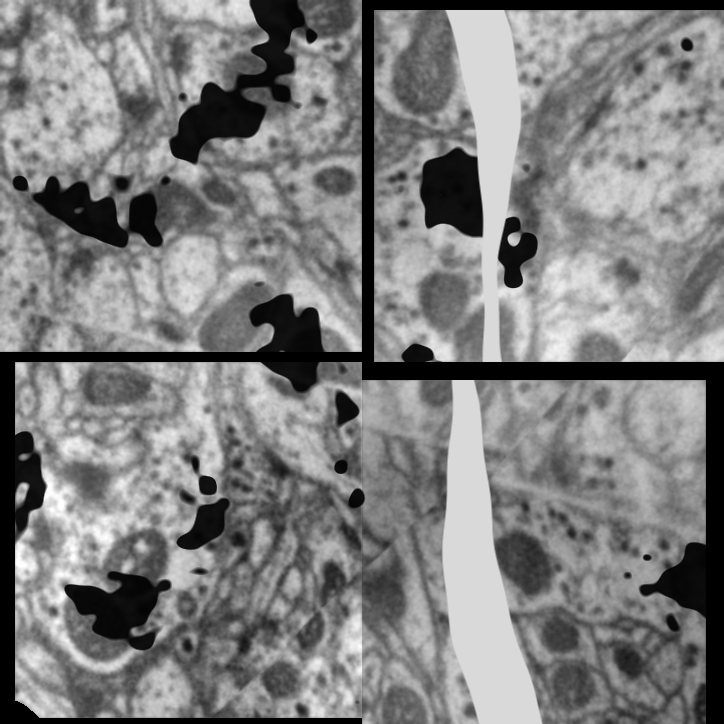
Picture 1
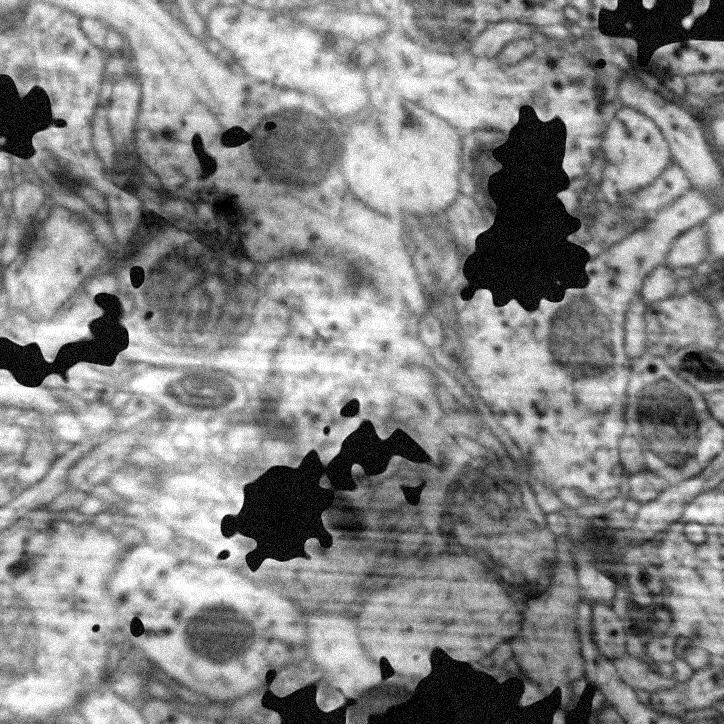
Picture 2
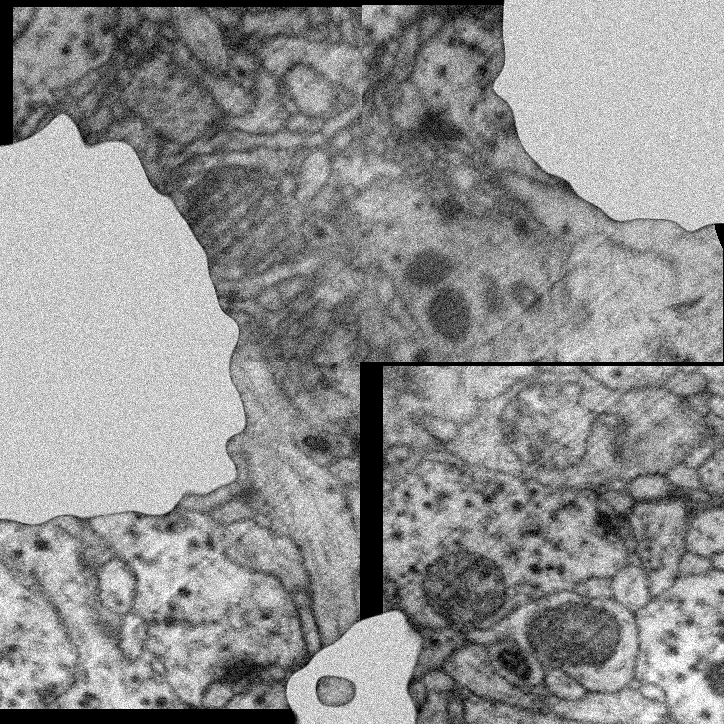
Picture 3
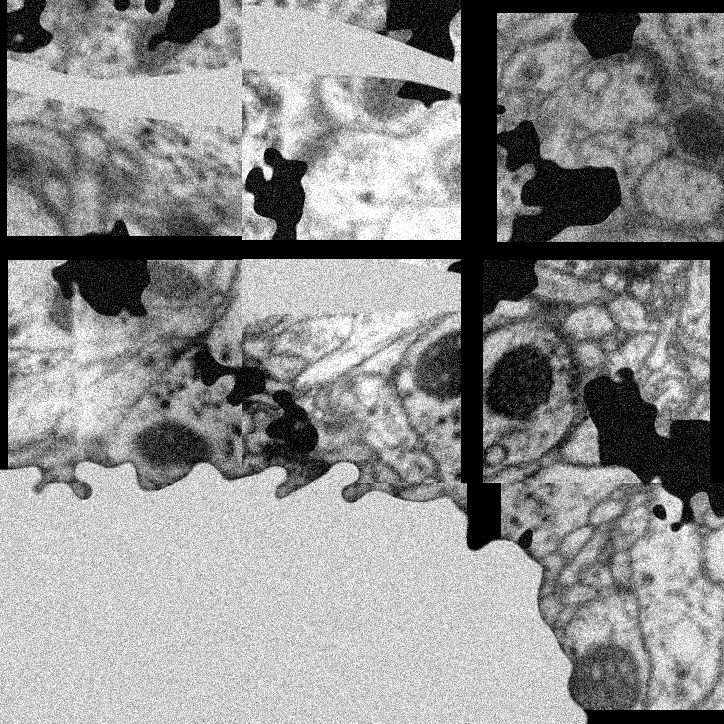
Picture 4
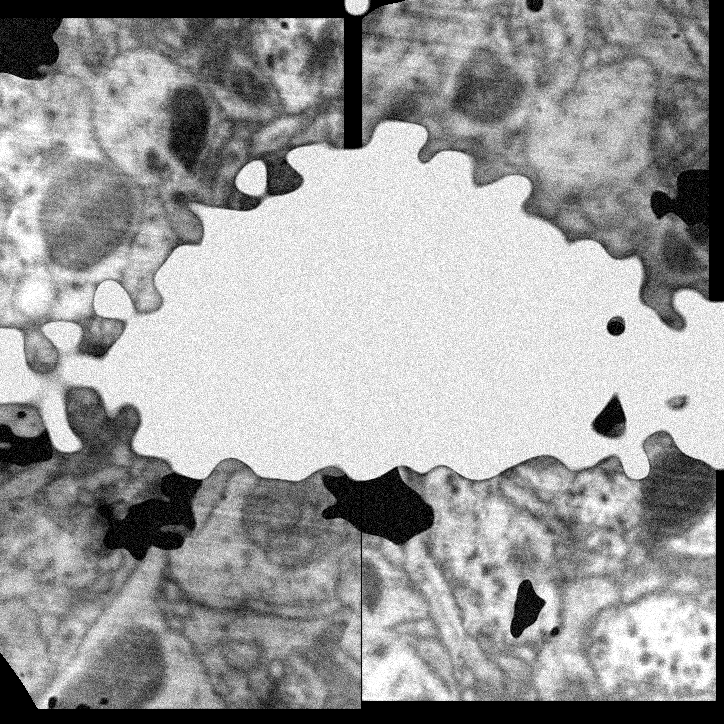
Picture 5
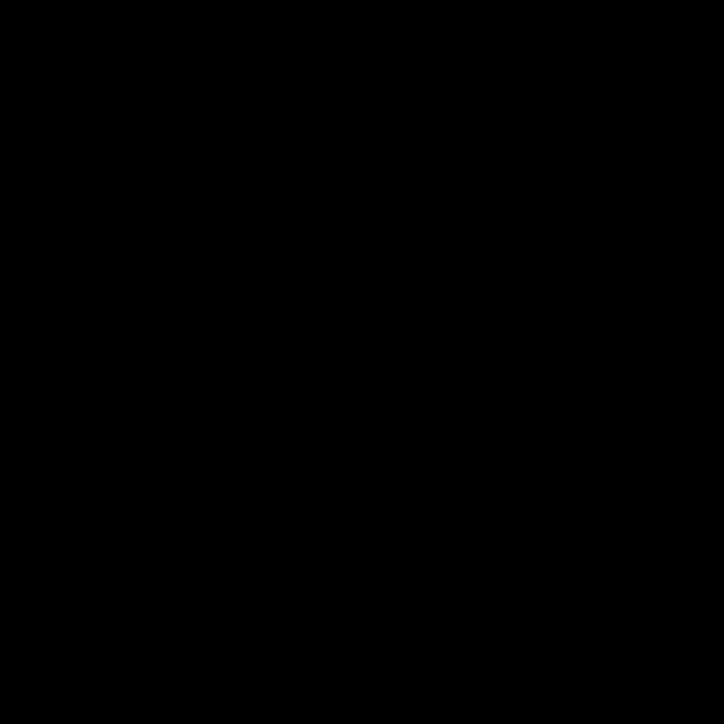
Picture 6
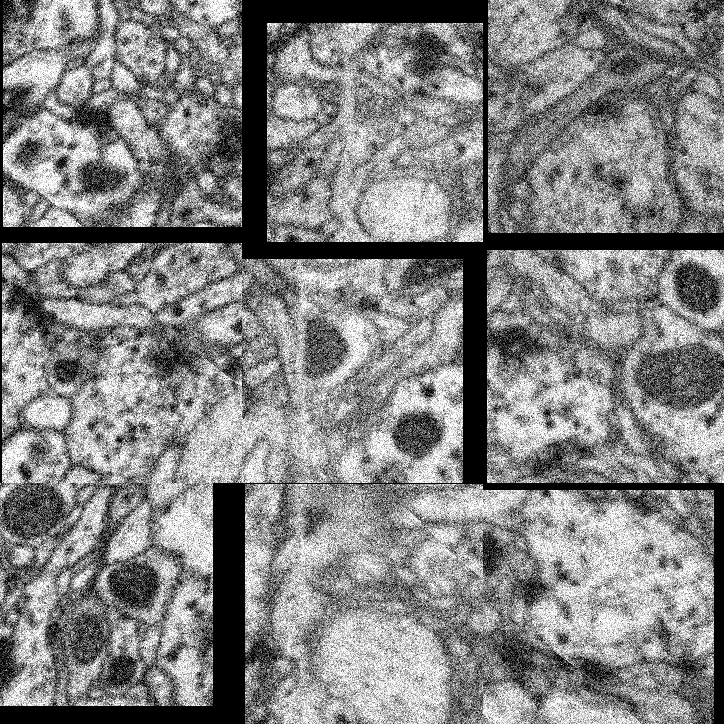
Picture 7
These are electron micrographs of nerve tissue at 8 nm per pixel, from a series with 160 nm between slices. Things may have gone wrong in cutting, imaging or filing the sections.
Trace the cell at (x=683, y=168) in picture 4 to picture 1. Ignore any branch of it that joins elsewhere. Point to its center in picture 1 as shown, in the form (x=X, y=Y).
(x=190, y=266)

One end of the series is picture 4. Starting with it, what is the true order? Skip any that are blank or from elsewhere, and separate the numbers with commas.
4, 1, 7, 3, 2, 5

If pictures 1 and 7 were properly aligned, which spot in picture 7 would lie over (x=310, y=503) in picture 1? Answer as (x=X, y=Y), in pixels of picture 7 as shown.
(x=202, y=342)

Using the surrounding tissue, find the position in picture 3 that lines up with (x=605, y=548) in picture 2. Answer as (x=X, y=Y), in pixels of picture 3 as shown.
(x=662, y=537)

